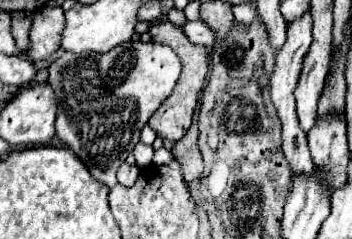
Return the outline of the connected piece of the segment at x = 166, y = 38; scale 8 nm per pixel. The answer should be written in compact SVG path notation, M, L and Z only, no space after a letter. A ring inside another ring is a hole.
M171 21L153 23L153 25L149 27L149 35L151 35L151 41L169 45L169 47L179 55L179 59L181 59L181 63L183 63L183 71L181 71L181 77L179 77L179 81L177 81L175 91L173 91L171 97L157 109L157 113L149 119L149 125L157 131L159 137L169 139L169 141L179 141L179 139L187 133L187 129L189 129L189 125L191 125L191 119L193 119L193 113L195 113L195 105L197 105L197 95L199 95L199 91L203 89L205 79L207 79L207 61L209 61L209 57L207 57L205 47L197 47L195 43L191 43L191 41L185 37L185 33L183 33L177 25L173 25Z

